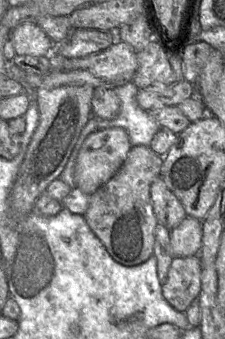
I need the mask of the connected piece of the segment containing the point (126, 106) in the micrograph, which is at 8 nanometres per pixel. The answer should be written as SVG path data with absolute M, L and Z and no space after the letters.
M132 82L115 87L120 99L121 108L119 115L112 120L102 119L91 115L95 119L98 130L113 127L122 127L128 133L132 147L143 145L150 146L154 135L161 128L159 123L142 109L136 100L138 87Z

